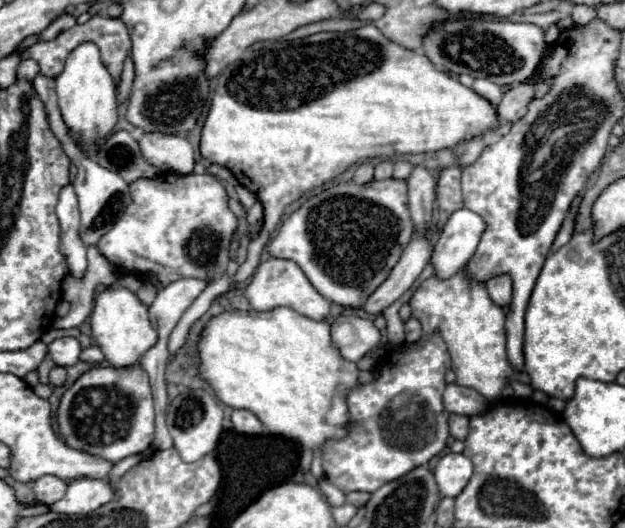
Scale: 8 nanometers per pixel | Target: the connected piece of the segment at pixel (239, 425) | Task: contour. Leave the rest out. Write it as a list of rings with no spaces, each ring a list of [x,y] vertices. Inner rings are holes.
[[[234,410],[232,412],[232,426],[240,434],[264,434],[262,422],[248,410]]]

